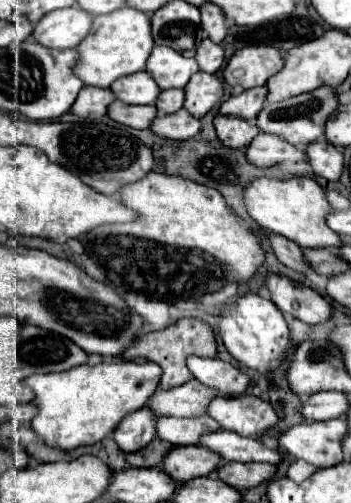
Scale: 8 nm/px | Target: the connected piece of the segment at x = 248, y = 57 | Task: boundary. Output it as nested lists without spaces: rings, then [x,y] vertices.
[[[245,46],[237,50],[225,70],[223,70],[223,80],[229,86],[243,86],[243,88],[255,88],[263,86],[269,76],[279,72],[283,60],[277,48],[273,46]]]

